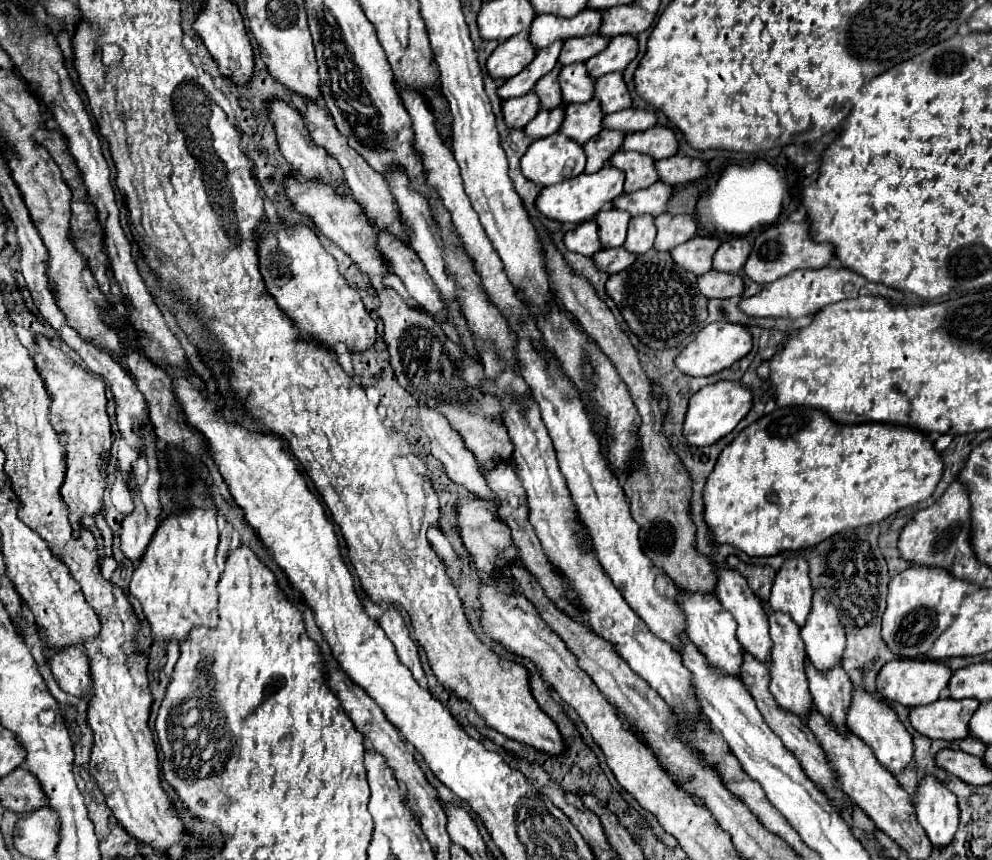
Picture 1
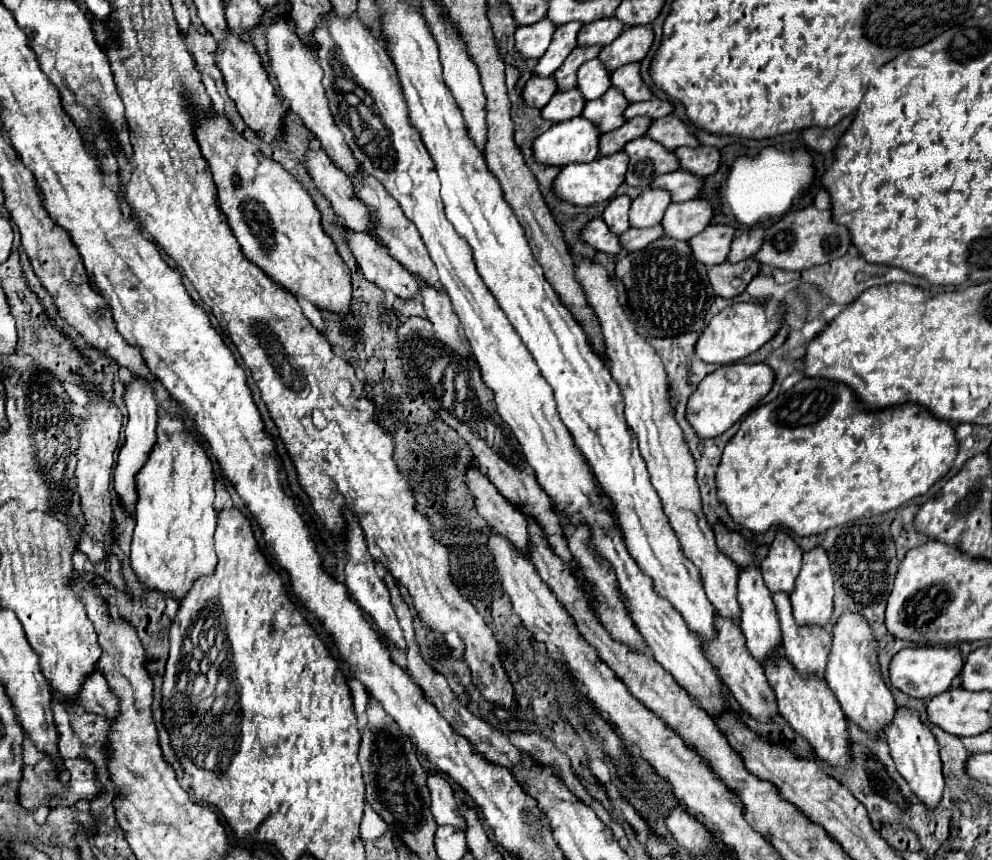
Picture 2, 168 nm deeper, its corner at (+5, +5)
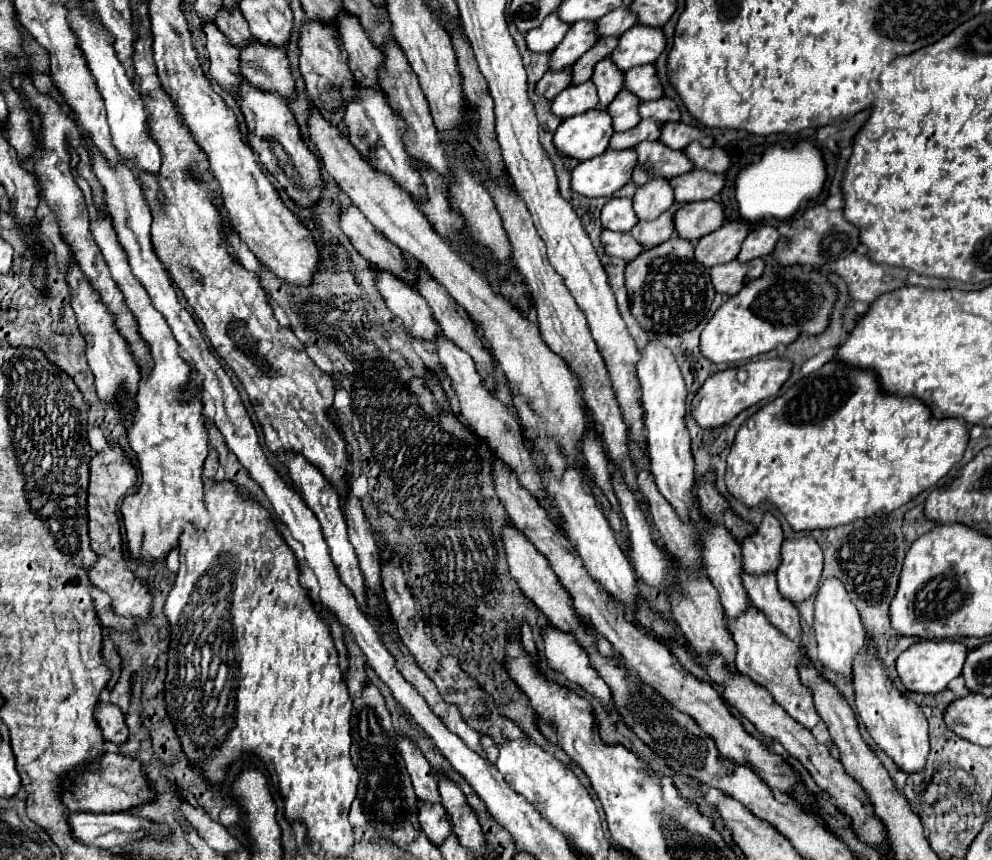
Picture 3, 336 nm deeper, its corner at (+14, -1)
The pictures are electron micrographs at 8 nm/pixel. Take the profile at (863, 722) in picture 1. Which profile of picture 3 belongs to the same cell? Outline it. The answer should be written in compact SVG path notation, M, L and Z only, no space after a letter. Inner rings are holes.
M827 579L821 583L817 597L815 597L815 637L819 645L819 661L825 671L835 671L843 679L853 679L853 659L865 651L867 633L863 629L859 611L853 607L845 587L837 579Z

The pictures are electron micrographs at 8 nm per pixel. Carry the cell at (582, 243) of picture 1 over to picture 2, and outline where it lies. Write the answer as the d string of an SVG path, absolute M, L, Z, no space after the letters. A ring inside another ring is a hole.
M602 217L594 219L588 223L588 227L582 231L582 239L586 243L590 243L594 249L604 251L604 253L612 253L612 255L620 255L624 253L624 247L620 243L620 237L614 235L608 225L604 223Z

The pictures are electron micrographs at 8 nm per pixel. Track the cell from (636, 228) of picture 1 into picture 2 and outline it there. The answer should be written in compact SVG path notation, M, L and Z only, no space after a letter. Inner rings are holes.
M644 189L630 207L630 225L638 229L646 229L658 225L666 207L670 205L670 193L666 189Z

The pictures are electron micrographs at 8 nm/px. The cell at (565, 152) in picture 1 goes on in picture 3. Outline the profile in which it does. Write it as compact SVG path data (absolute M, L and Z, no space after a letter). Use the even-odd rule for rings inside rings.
M591 109L565 119L553 135L553 145L563 157L587 161L607 149L611 135L611 117L601 109Z

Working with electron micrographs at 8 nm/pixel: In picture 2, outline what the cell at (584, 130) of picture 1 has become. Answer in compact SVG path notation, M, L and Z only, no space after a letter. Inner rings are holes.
M610 87L600 99L588 101L586 109L582 111L582 117L594 121L602 131L612 131L618 129L626 123L624 119L624 109L630 103L626 101L624 93L616 87Z

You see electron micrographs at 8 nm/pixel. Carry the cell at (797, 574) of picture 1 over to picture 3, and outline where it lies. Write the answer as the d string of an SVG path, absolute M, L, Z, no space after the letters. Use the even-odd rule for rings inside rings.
M767 513L757 533L743 541L743 567L751 575L767 575L775 573L781 563L781 545L783 545L783 529L779 521Z

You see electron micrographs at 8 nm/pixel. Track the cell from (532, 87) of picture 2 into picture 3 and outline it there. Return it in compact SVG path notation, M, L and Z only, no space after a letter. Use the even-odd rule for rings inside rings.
M561 69L561 71L547 71L539 81L537 81L537 95L545 97L545 99L553 99L555 95L559 95L565 87L569 87L571 81L571 69Z

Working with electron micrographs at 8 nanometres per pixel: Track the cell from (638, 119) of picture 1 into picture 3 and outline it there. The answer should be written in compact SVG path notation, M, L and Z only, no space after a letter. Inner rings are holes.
M657 99L657 101L649 101L649 103L641 103L639 115L641 115L641 119L649 117L649 119L655 119L657 123L679 121L679 117L681 117L677 103L671 99Z

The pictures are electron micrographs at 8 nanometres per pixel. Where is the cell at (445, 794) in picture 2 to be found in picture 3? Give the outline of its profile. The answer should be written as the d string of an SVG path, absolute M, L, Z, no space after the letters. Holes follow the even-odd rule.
M401 739L399 743L399 751L405 759L405 767L411 775L413 787L417 797L423 803L441 803L441 795L439 795L439 785L437 779L427 763L427 759L421 755L421 751L409 741L409 739Z

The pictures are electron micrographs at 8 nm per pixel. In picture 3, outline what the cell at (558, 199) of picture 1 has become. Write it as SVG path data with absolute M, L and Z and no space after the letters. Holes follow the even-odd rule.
M633 149L605 151L599 157L587 159L571 171L571 191L579 193L583 197L609 197L631 179L631 171L635 167L635 161L637 161L637 155Z

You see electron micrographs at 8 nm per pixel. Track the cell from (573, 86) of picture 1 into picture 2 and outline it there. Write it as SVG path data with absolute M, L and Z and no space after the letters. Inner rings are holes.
M600 59L586 61L582 69L578 69L578 89L586 99L598 99L610 89L610 71L604 67Z

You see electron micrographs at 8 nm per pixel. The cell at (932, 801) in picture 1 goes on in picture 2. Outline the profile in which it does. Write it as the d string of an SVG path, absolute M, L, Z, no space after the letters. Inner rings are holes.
M896 707L894 719L886 725L886 741L890 745L890 755L896 763L898 773L908 781L910 789L920 797L924 805L934 809L938 801L942 799L942 789L944 789L944 779L942 779L942 761L940 761L940 749L936 743L934 733L930 727L920 719L918 711L910 707Z

